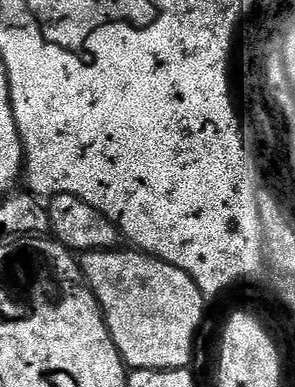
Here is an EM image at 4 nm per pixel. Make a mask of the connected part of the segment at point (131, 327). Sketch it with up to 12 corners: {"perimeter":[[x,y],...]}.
{"perimeter":[[139,250],[83,253],[125,365],[187,369],[204,293]]}

